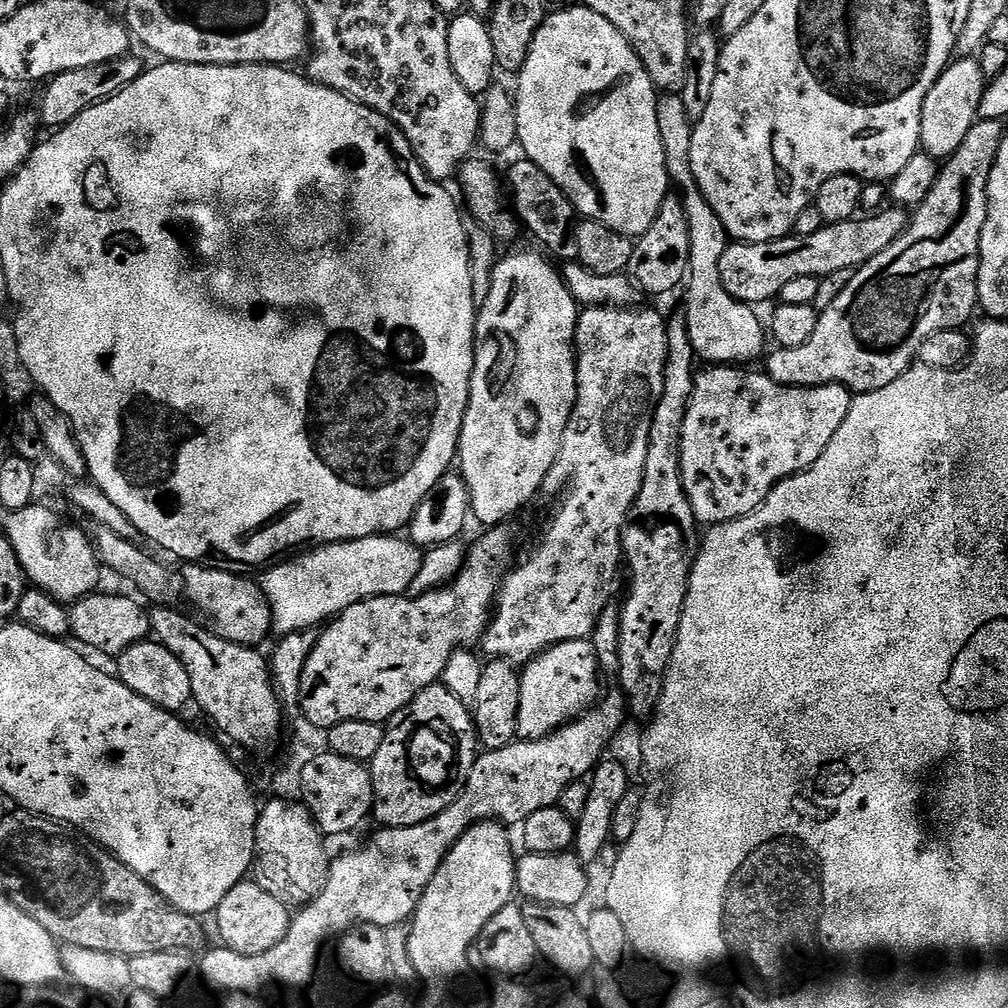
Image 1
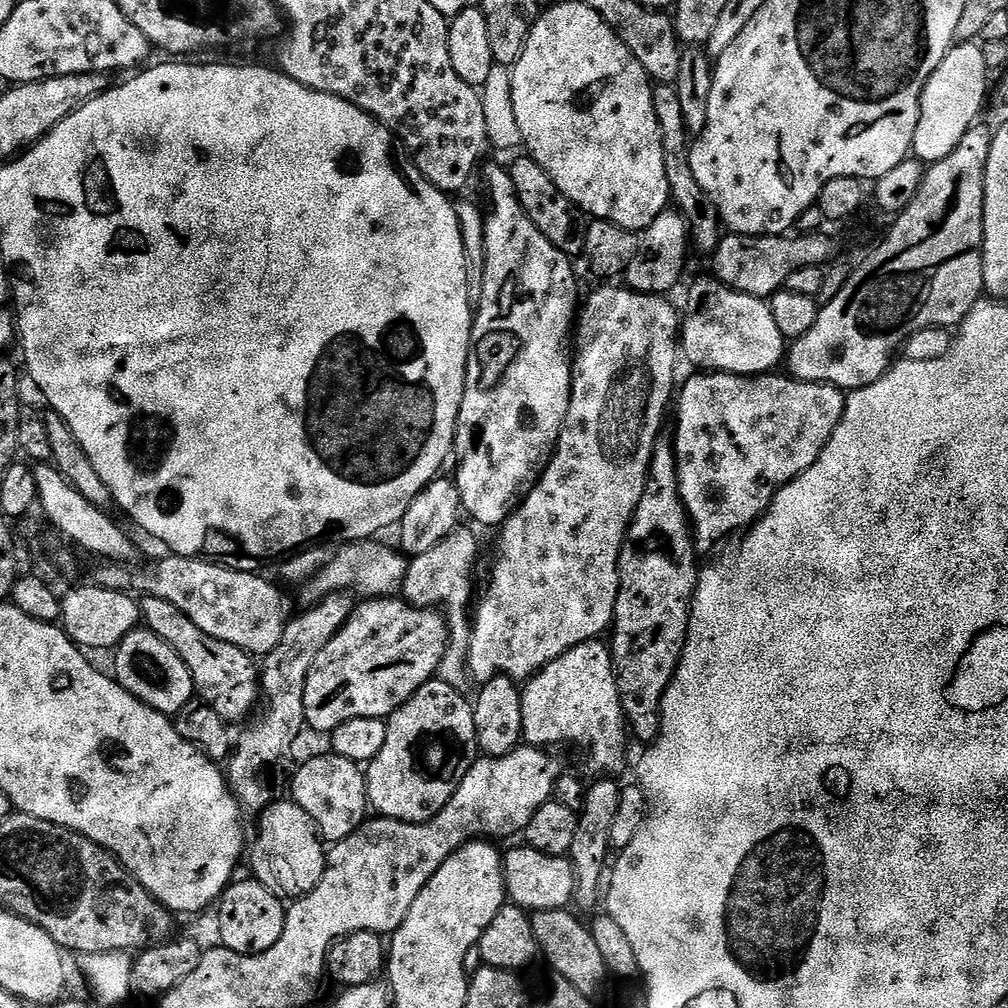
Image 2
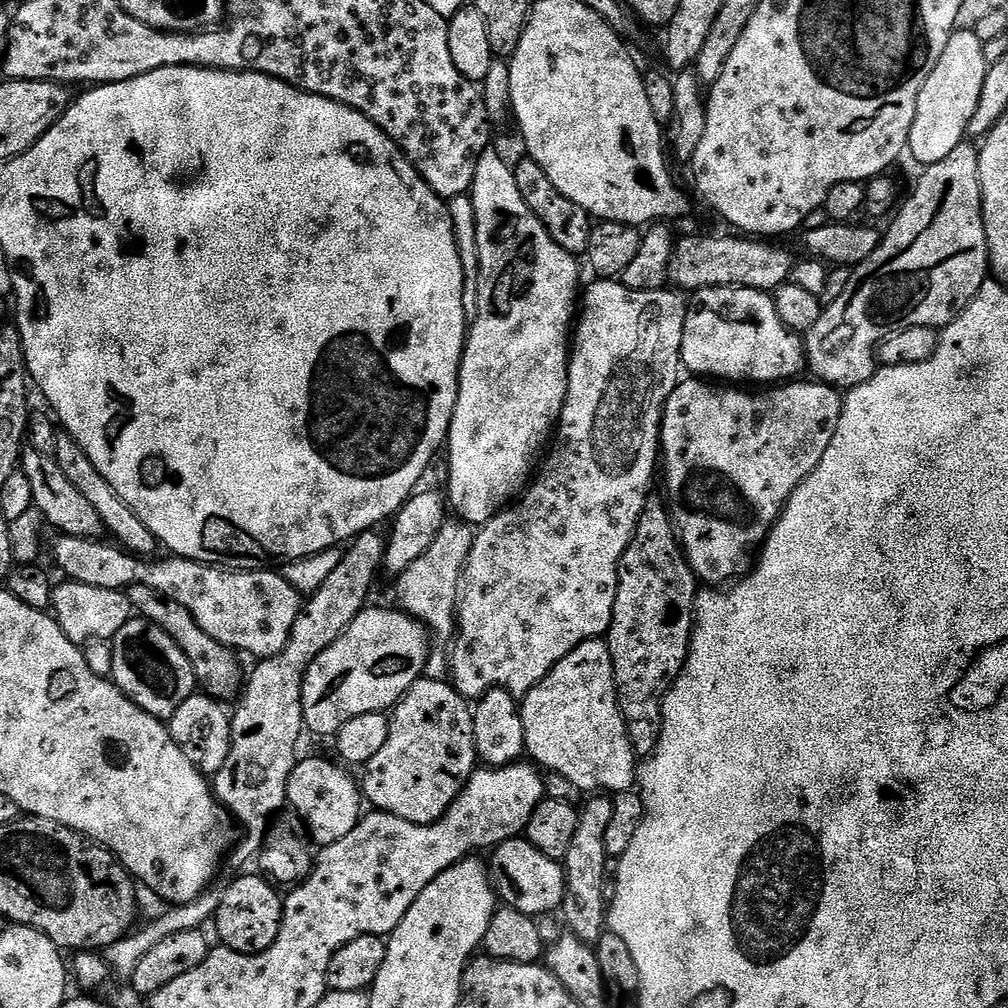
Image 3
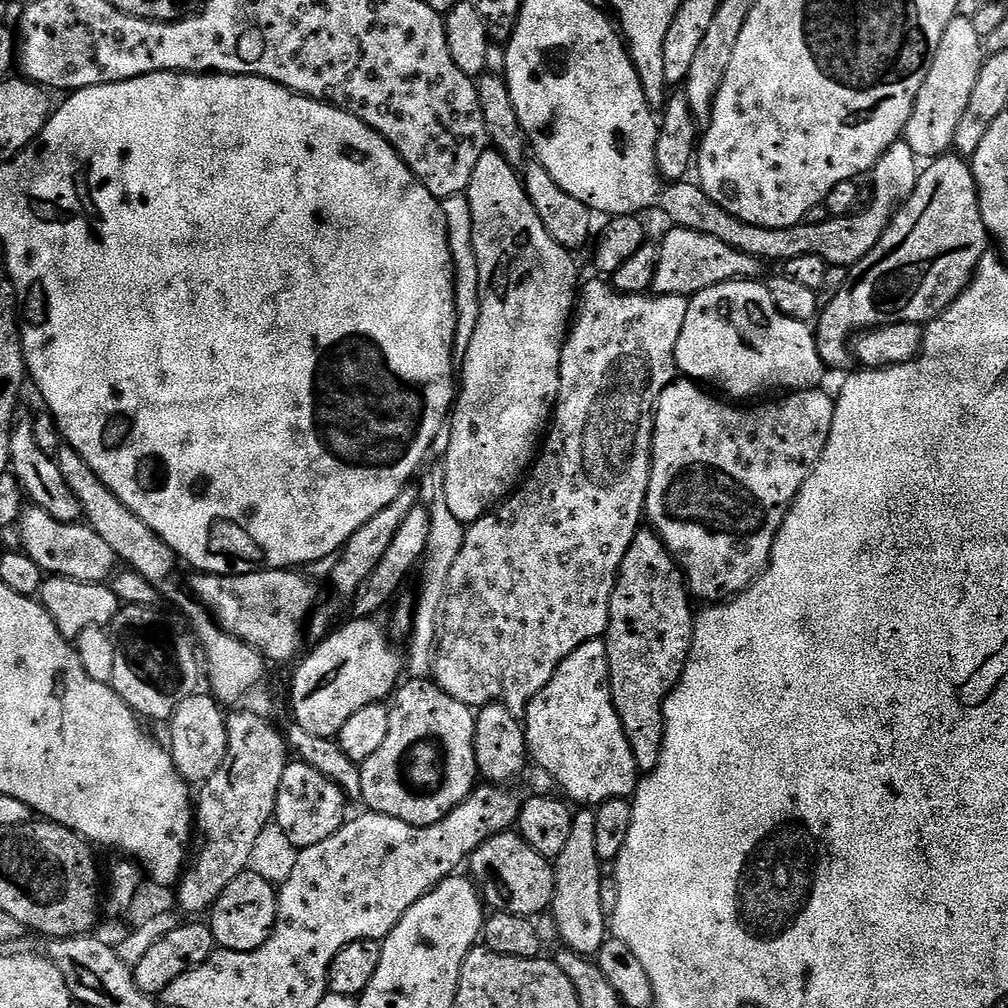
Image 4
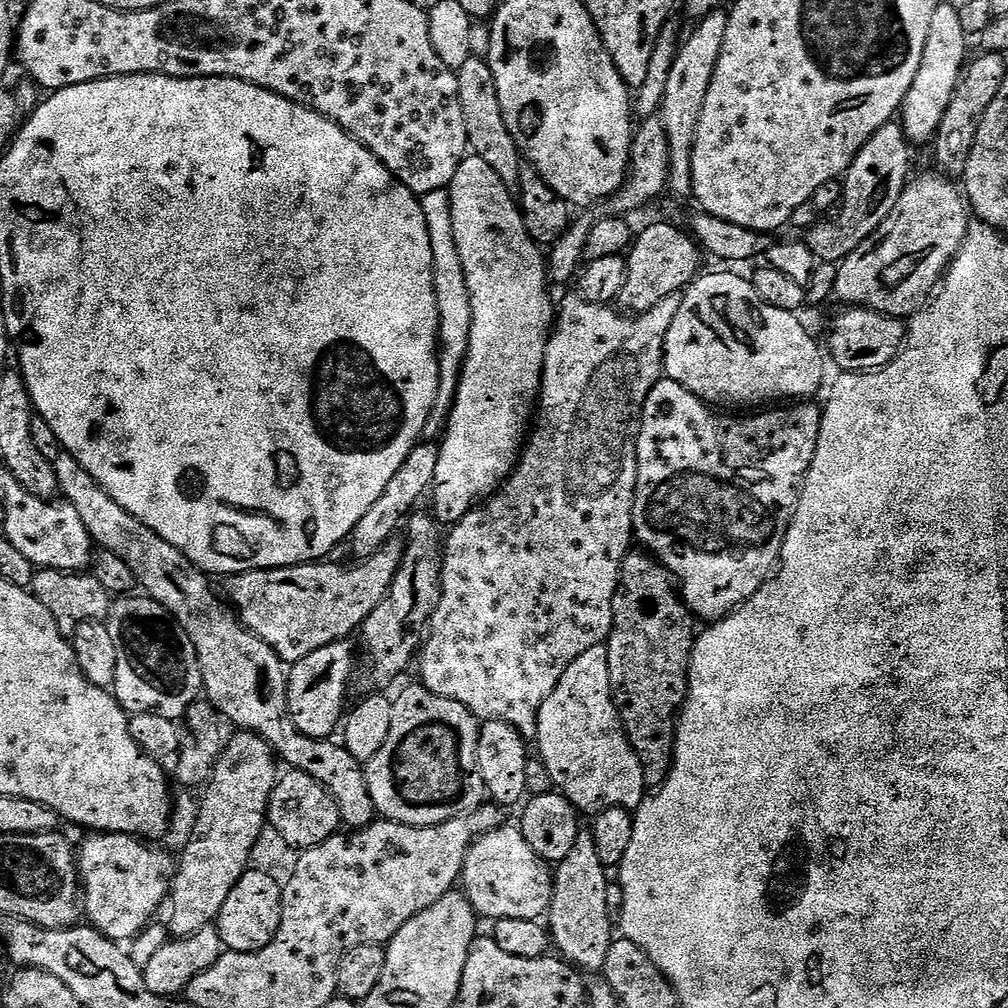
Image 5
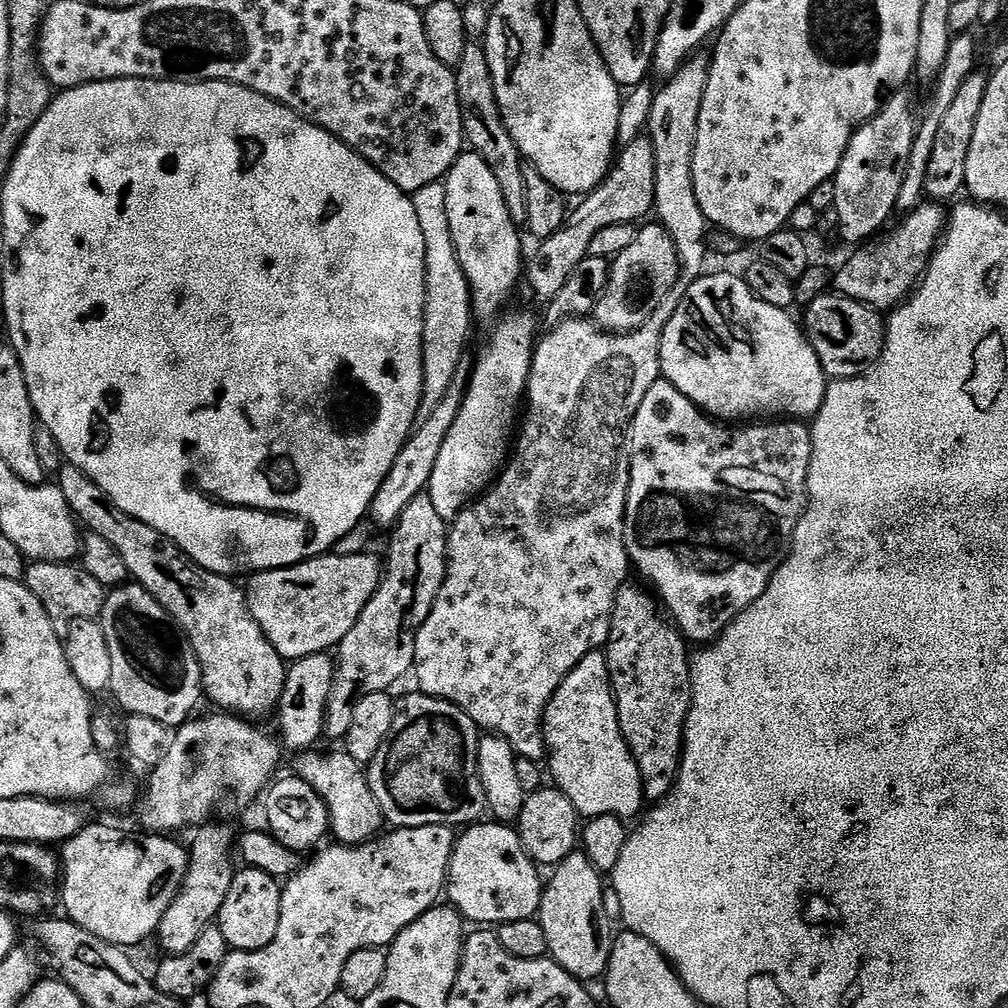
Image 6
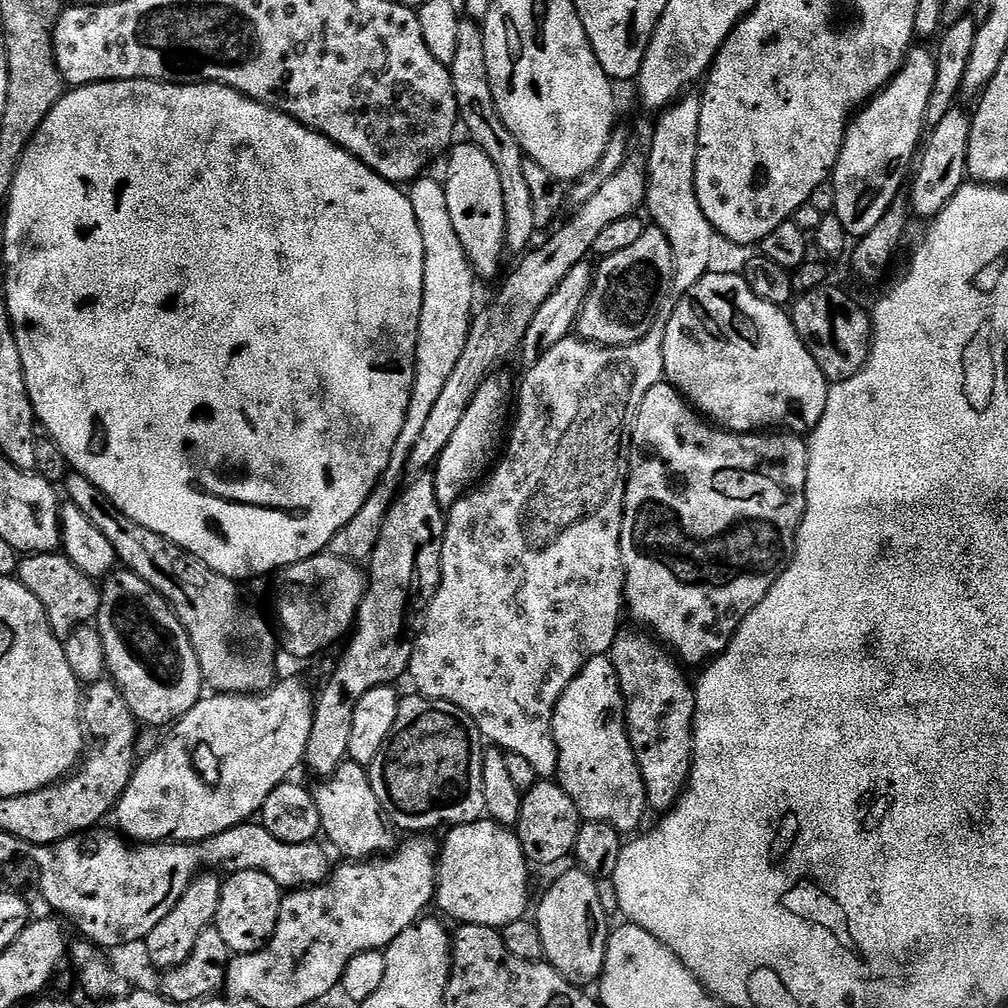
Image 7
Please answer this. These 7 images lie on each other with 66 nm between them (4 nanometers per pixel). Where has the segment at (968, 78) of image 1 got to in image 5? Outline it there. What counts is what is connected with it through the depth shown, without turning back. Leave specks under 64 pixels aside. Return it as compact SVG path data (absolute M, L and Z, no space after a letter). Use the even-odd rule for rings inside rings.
M945 2L938 6L938 10L934 10L934 18L930 21L930 34L926 34L926 50L922 50L922 66L918 66L914 86L910 86L902 109L904 134L913 145L924 144L927 140L928 143L935 141L938 126L946 114L946 106L950 106L965 71L970 40L962 30L959 12L955 3Z

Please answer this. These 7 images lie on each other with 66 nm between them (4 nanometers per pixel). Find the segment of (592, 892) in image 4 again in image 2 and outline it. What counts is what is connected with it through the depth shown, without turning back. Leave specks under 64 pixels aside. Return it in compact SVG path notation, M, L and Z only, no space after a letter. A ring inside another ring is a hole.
M596 778L596 781L587 785L584 793L584 805L578 811L578 830L574 833L574 846L570 846L568 856L572 861L572 869L576 875L576 890L574 893L575 903L584 908L592 908L596 904L596 895L600 892L600 875L605 875L606 865L609 863L610 853L610 826L614 824L614 814L618 814L618 802L620 801L621 785L615 784L612 778Z

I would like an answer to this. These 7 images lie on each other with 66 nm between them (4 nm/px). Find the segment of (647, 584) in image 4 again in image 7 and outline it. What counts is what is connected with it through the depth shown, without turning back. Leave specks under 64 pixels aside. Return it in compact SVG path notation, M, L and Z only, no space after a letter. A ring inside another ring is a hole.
M635 631L616 633L610 659L624 695L624 723L628 725L630 746L642 774L646 802L653 813L667 814L679 802L692 773L696 690L683 672L681 661L665 645L643 631Z

